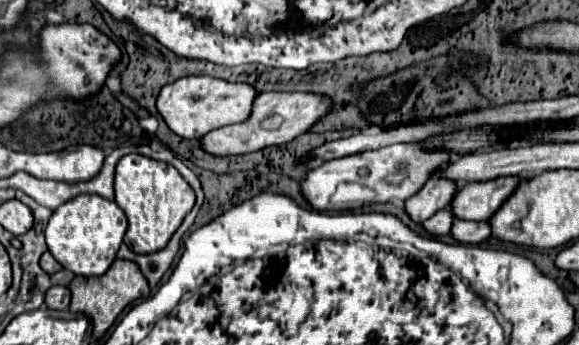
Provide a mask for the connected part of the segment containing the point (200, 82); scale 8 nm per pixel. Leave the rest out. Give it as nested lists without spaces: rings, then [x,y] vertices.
[[[186,76],[164,86],[158,94],[156,106],[172,132],[182,138],[202,138],[216,128],[248,120],[256,96],[258,90],[250,84],[226,82],[212,76]]]

